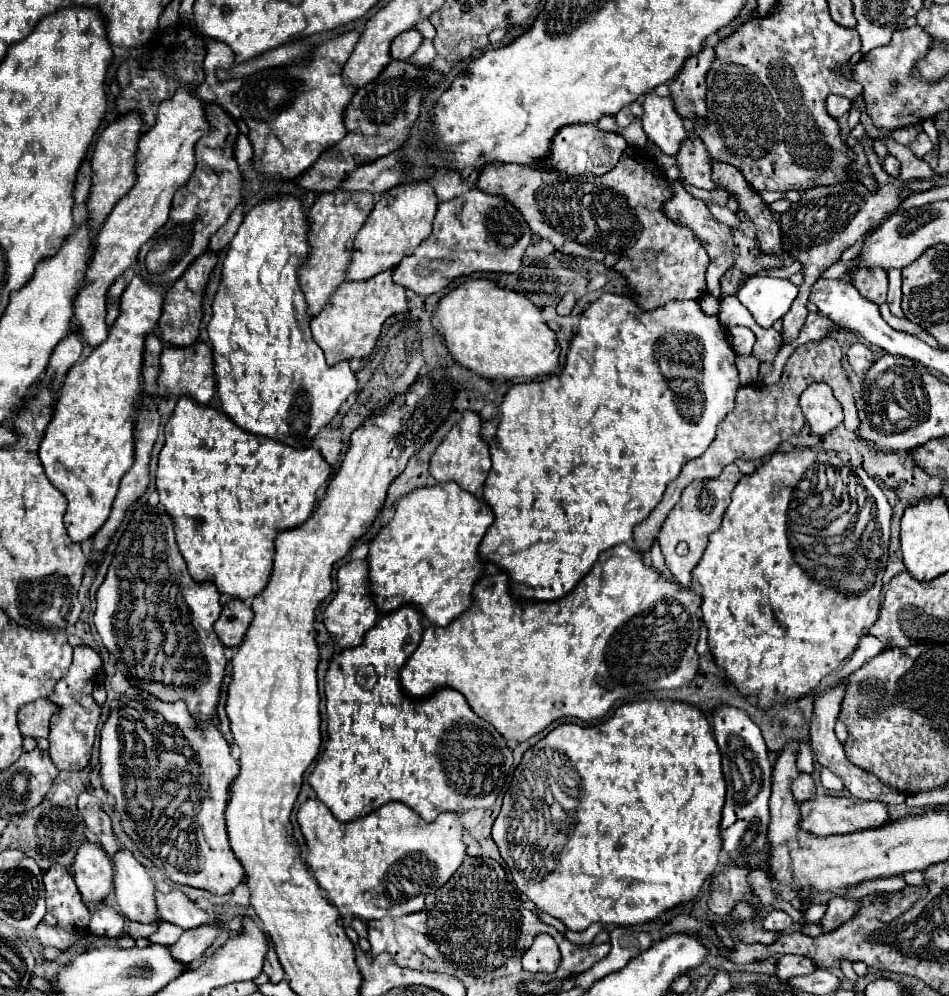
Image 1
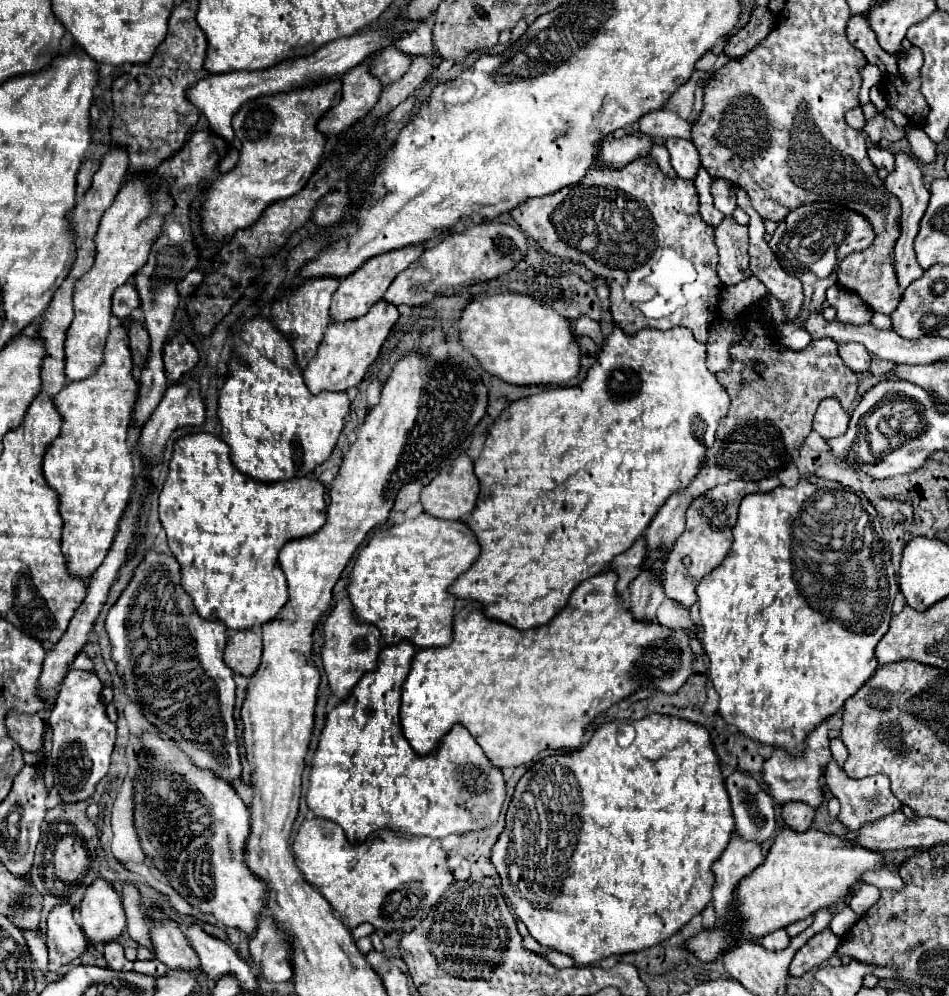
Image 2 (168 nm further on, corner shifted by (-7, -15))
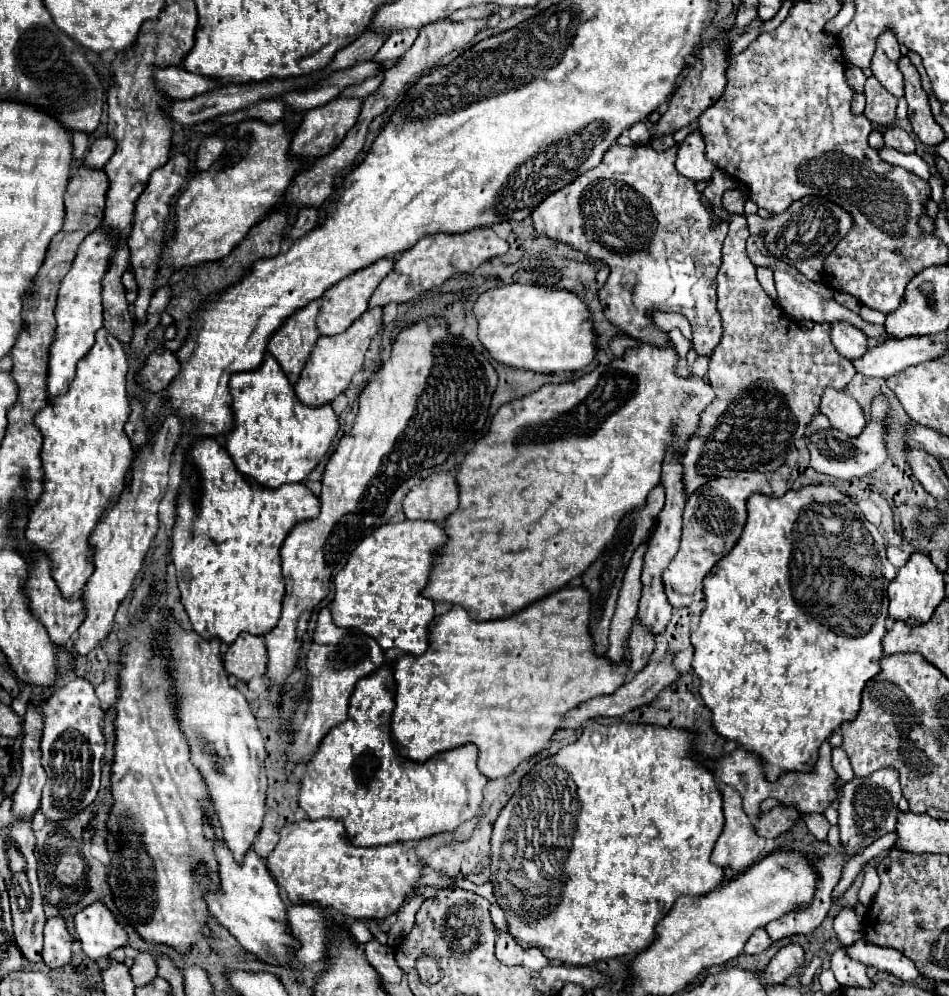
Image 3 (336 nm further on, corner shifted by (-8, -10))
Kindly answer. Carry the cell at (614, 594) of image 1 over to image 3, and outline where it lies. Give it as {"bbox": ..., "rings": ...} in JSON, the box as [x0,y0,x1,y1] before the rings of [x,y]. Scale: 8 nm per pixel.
{"bbox":[390,587,628,779],"rings":[[[562,587],[558,591],[554,591],[552,595],[534,601],[532,605],[528,605],[526,609],[518,611],[516,615],[508,617],[508,619],[498,619],[498,621],[472,621],[468,617],[468,613],[462,607],[452,607],[448,613],[436,617],[430,623],[430,641],[428,641],[428,649],[424,655],[402,655],[400,659],[396,659],[392,663],[394,669],[394,711],[392,711],[392,719],[390,719],[390,735],[392,735],[392,743],[398,749],[398,755],[424,763],[428,761],[432,755],[436,753],[444,753],[450,751],[454,747],[462,747],[466,743],[474,743],[478,747],[478,771],[488,777],[488,779],[498,779],[498,777],[508,777],[514,767],[518,767],[518,763],[522,759],[530,759],[534,757],[546,743],[552,741],[558,723],[562,721],[562,717],[566,715],[566,711],[574,709],[578,703],[584,703],[588,699],[594,697],[602,697],[602,695],[612,695],[626,679],[628,673],[628,661],[614,665],[610,663],[606,657],[598,657],[594,655],[594,651],[590,651],[590,633],[586,631],[586,619],[590,615],[590,607],[588,601],[590,595],[586,595],[586,591],[582,591],[582,587]]]}

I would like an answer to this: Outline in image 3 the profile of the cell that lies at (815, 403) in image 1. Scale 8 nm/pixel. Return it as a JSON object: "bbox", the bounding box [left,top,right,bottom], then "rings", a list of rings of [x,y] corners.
{"bbox":[820,389,866,437],"rings":[[[826,389],[820,401],[820,413],[826,415],[830,423],[848,437],[858,437],[866,427],[862,407],[846,391]]]}

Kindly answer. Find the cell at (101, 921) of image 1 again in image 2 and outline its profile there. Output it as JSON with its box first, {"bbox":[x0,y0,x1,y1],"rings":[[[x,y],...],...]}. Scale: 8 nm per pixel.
{"bbox":[103,942,129,970],"rings":[[[107,942],[103,946],[103,956],[107,960],[107,966],[109,968],[117,968],[117,970],[129,970],[129,962],[123,954],[123,946],[119,942]]]}

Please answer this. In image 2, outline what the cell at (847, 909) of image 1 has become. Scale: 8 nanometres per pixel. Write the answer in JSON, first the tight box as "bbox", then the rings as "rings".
{"bbox":[789,928,841,976],"rings":[[[825,928],[823,932],[815,934],[793,958],[793,964],[789,968],[791,976],[801,976],[807,970],[819,966],[825,962],[841,944],[841,938],[831,932],[831,928]]]}

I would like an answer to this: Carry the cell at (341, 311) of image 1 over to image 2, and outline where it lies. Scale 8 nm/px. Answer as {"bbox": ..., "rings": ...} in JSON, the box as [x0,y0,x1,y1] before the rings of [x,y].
{"bbox":[303,300,399,394],"rings":[[[379,300],[361,318],[353,318],[353,320],[345,320],[345,322],[331,322],[327,326],[327,332],[319,344],[315,358],[303,370],[303,378],[305,378],[307,388],[313,394],[317,394],[323,390],[341,392],[351,386],[357,386],[363,380],[363,376],[367,374],[369,366],[377,360],[379,350],[397,320],[399,320],[397,306],[393,306],[385,300]]]}

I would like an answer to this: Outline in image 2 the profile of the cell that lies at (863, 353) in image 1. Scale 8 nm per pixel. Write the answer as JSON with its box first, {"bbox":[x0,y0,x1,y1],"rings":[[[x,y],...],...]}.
{"bbox":[839,344,871,374],"rings":[[[843,344],[843,346],[839,346],[839,356],[843,358],[845,366],[849,366],[857,374],[865,374],[869,370],[871,356],[869,356],[869,352],[865,352],[865,348],[861,344]]]}

